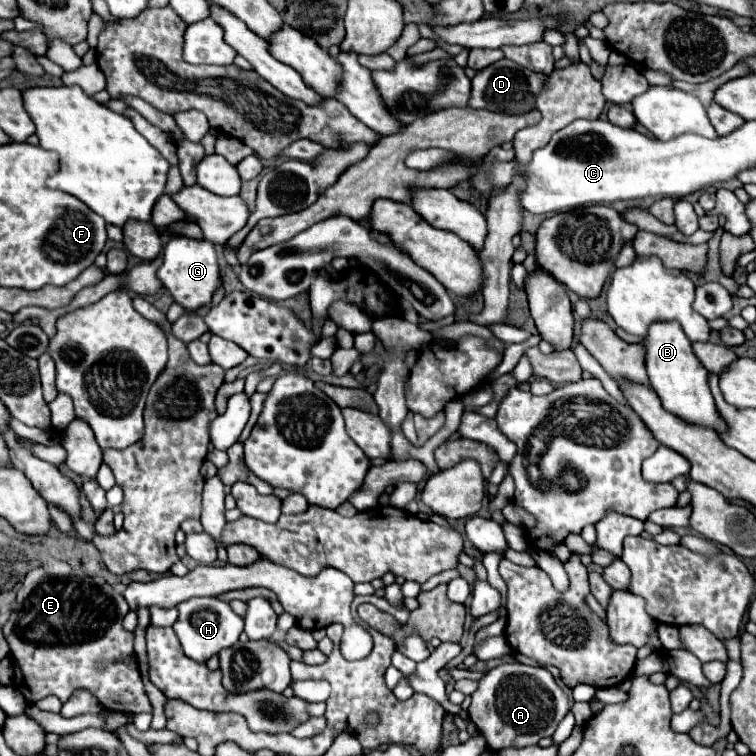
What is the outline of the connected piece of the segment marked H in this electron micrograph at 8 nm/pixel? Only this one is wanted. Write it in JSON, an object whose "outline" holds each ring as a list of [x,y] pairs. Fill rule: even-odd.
{"outline":[[[208,596],[208,598],[190,598],[180,602],[178,606],[178,620],[174,622],[174,632],[180,638],[180,644],[184,648],[184,654],[192,660],[198,662],[206,662],[212,654],[218,654],[222,648],[234,644],[244,628],[244,622],[238,614],[232,612],[232,608],[228,606],[228,602],[218,600],[216,596]]]}

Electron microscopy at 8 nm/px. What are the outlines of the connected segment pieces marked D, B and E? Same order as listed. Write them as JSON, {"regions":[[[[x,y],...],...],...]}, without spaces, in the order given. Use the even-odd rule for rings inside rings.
{"regions":[[[[504,58],[500,62],[490,64],[488,68],[476,72],[472,78],[472,94],[468,100],[470,108],[490,110],[490,112],[502,112],[502,114],[528,114],[536,110],[536,96],[546,86],[546,76],[532,72],[524,66],[518,66],[516,62]]],[[[654,322],[654,326],[650,326],[644,338],[644,346],[646,346],[646,368],[650,376],[650,386],[662,400],[662,406],[680,420],[690,422],[694,426],[712,428],[718,436],[722,436],[728,428],[724,418],[720,418],[720,412],[716,410],[708,386],[708,370],[694,356],[692,344],[682,334],[678,322],[660,322],[660,324]]],[[[42,568],[30,570],[18,592],[16,608],[12,610],[10,620],[4,626],[4,638],[10,646],[14,662],[14,688],[22,692],[28,704],[34,704],[50,694],[58,696],[60,702],[66,702],[76,690],[88,690],[98,698],[102,708],[110,712],[152,712],[134,658],[134,634],[124,630],[122,626],[128,610],[130,608],[126,606],[124,596],[114,592],[112,586],[98,576],[50,576]]]]}

